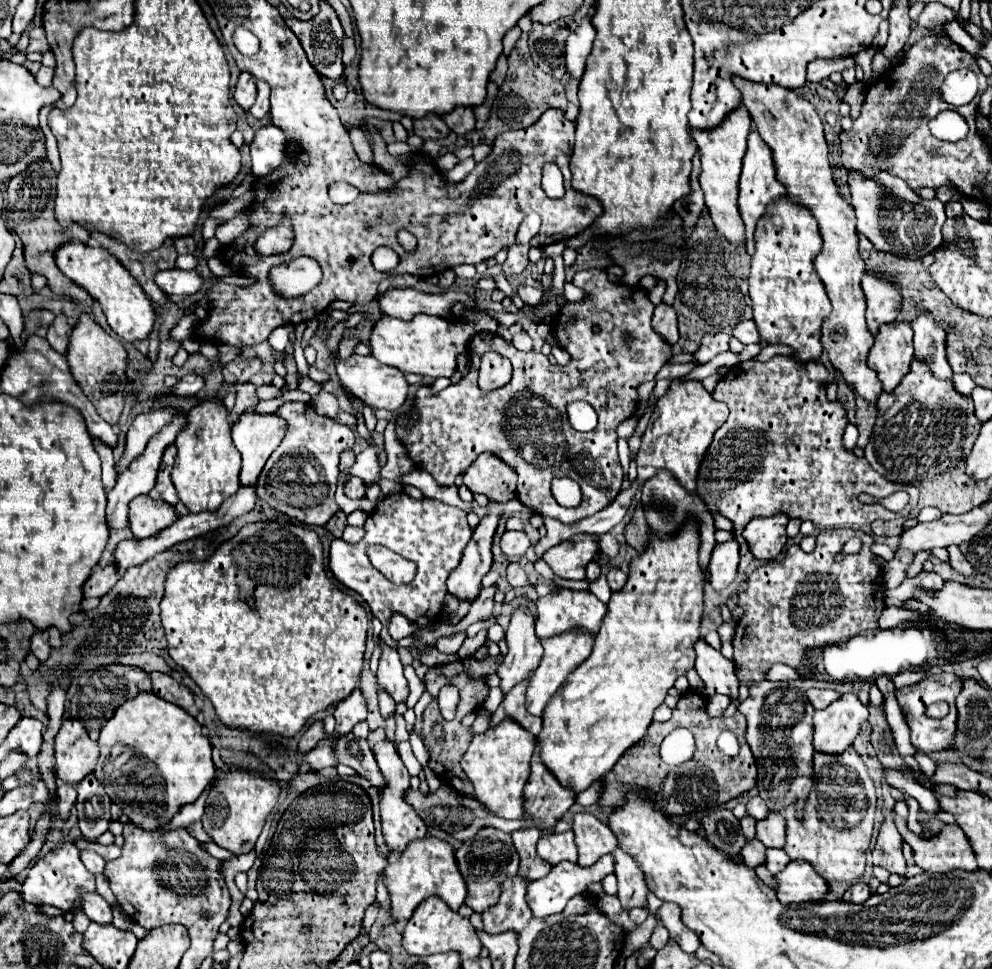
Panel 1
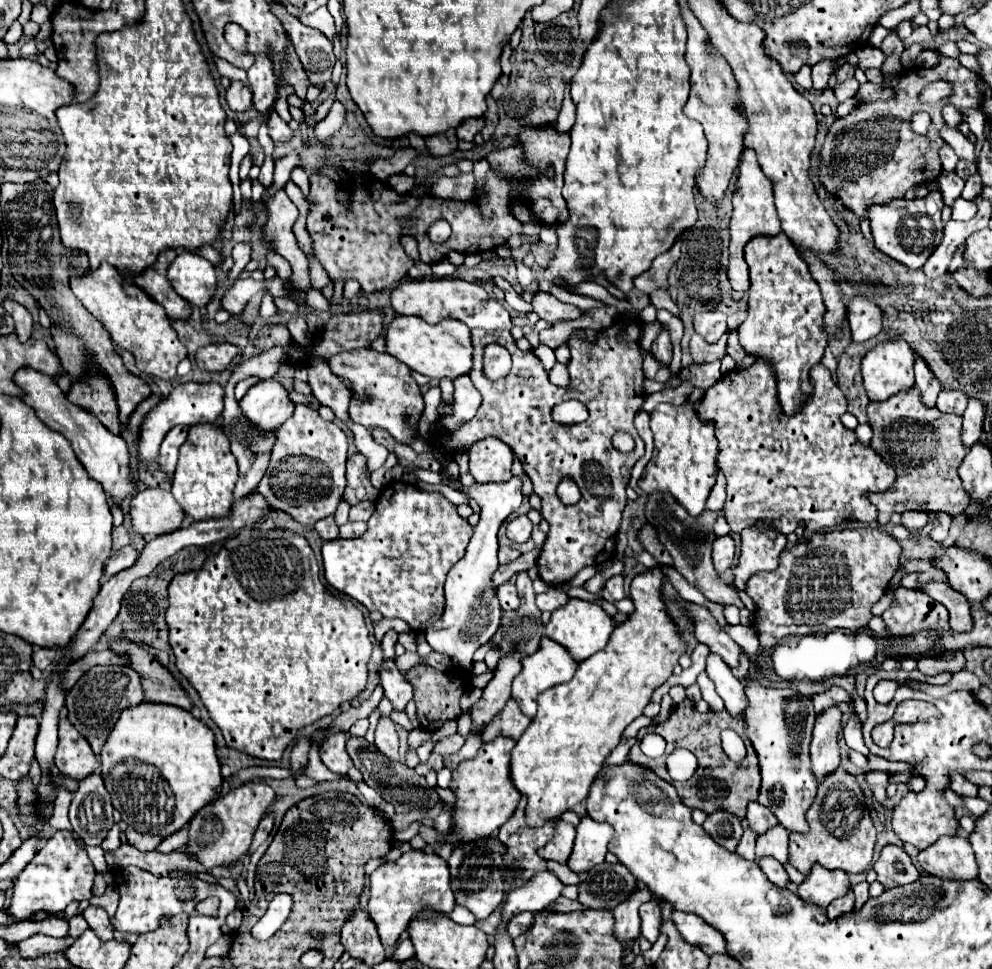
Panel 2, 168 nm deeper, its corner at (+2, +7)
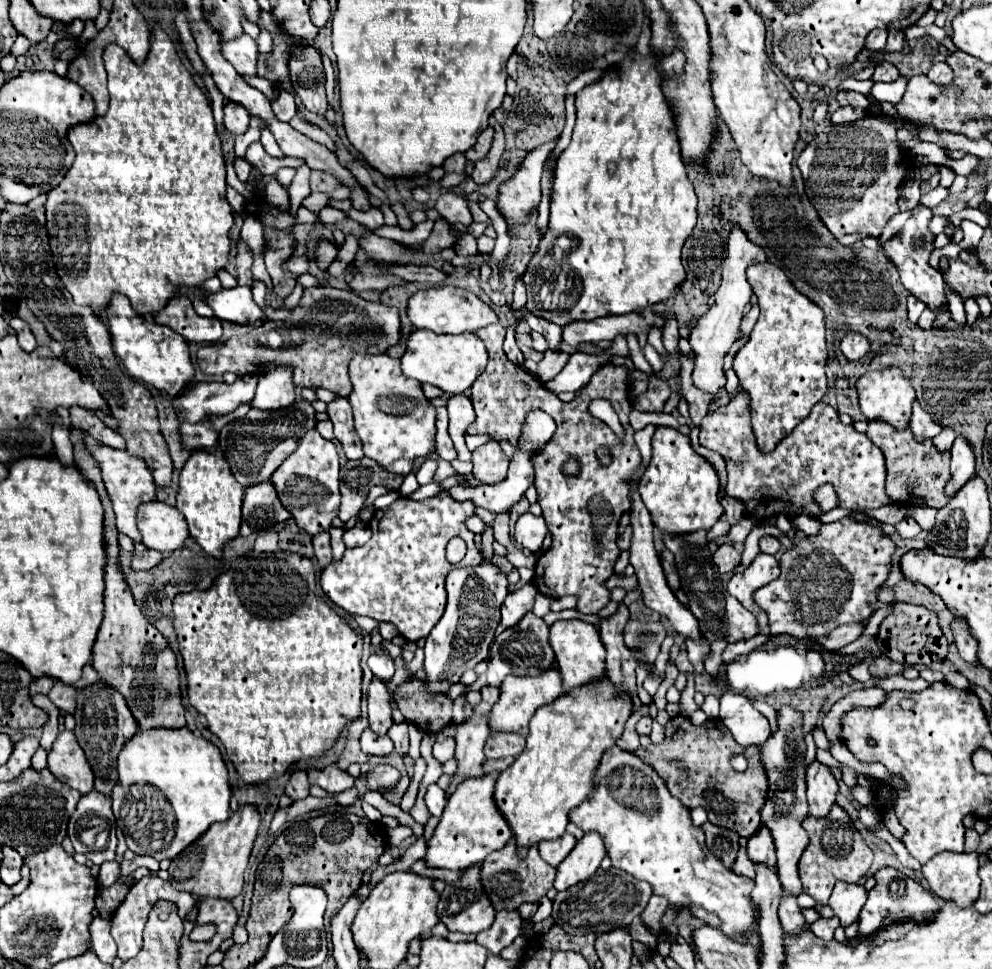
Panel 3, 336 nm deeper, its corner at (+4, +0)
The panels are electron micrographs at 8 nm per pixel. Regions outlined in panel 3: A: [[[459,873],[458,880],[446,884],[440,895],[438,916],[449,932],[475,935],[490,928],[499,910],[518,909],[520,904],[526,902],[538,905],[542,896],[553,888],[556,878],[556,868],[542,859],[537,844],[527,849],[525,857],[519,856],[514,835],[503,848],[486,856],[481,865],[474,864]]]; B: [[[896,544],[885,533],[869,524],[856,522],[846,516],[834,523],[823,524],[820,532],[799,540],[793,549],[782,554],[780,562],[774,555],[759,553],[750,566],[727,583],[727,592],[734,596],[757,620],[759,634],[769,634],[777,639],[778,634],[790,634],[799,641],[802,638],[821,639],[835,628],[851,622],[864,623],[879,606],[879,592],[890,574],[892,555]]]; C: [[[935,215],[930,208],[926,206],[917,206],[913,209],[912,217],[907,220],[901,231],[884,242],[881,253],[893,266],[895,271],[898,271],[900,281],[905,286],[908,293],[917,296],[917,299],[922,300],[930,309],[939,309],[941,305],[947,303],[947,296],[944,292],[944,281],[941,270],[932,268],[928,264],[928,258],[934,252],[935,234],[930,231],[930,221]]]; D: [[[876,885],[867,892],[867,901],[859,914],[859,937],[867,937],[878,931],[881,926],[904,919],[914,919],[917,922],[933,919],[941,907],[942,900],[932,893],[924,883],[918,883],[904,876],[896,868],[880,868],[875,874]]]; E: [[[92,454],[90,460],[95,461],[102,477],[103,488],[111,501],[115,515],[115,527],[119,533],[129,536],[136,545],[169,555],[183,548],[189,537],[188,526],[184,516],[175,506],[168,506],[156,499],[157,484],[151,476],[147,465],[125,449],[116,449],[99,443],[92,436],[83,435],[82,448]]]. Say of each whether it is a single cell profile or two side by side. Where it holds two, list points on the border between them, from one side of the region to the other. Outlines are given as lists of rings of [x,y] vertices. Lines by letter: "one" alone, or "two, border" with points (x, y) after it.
A: two, border (481, 865), (481, 883), (496, 911)
B: two, border (779, 562), (779, 574), (752, 594), (753, 600), (767, 617), (769, 632)
C: one
D: one
E: two, border (155, 499), (143, 502), (136, 508), (135, 519), (136, 527), (140, 534), (140, 544)

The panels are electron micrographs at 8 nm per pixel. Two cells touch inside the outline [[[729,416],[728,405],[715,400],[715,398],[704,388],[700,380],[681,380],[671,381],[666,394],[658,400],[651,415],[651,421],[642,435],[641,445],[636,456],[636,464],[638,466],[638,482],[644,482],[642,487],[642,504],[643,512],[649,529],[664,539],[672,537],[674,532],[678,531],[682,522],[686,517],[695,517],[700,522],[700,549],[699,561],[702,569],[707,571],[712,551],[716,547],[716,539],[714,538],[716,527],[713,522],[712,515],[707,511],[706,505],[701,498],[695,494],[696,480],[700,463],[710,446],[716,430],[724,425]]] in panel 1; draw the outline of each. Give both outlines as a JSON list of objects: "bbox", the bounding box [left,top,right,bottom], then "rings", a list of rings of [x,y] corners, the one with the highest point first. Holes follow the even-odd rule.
[{"bbox":[636,380,729,494],"rings":[[[681,380],[671,381],[666,394],[658,400],[651,415],[651,421],[642,435],[641,445],[636,456],[636,464],[638,466],[638,482],[645,482],[654,476],[656,471],[665,469],[671,472],[675,479],[678,480],[683,488],[686,488],[690,494],[695,494],[696,480],[700,463],[710,446],[716,430],[724,425],[729,416],[728,405],[715,400],[715,398],[704,388],[700,380]]]},{"bbox":[642,469,716,571],"rings":[[[661,469],[656,471],[654,476],[646,480],[642,487],[642,504],[643,512],[645,512],[645,517],[647,523],[649,524],[649,529],[664,539],[672,537],[674,532],[678,531],[682,522],[686,520],[686,517],[695,517],[700,522],[700,549],[699,549],[699,561],[701,563],[702,569],[707,571],[708,563],[710,561],[712,551],[716,547],[716,539],[714,538],[716,527],[713,522],[712,515],[707,511],[706,505],[702,502],[701,498],[697,494],[690,494],[683,488],[674,475],[671,472]]]}]

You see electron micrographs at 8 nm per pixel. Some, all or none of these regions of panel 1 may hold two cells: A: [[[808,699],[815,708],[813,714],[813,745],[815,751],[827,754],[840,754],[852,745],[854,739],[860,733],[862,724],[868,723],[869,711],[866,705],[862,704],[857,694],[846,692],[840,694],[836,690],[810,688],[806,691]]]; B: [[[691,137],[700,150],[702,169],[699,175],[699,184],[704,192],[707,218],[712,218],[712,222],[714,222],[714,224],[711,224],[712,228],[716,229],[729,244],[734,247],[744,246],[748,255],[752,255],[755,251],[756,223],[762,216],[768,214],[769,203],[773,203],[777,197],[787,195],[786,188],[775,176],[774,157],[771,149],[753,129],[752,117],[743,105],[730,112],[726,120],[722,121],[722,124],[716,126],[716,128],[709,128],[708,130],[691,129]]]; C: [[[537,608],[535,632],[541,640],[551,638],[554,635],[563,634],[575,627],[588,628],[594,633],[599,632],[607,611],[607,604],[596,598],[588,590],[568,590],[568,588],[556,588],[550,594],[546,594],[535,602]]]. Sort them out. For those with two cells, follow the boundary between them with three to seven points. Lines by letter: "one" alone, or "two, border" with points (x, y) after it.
A: two, border (841, 695), (826, 707), (815, 710)
B: two, border (752, 128), (746, 139), (736, 200), (744, 227), (744, 245)
C: one

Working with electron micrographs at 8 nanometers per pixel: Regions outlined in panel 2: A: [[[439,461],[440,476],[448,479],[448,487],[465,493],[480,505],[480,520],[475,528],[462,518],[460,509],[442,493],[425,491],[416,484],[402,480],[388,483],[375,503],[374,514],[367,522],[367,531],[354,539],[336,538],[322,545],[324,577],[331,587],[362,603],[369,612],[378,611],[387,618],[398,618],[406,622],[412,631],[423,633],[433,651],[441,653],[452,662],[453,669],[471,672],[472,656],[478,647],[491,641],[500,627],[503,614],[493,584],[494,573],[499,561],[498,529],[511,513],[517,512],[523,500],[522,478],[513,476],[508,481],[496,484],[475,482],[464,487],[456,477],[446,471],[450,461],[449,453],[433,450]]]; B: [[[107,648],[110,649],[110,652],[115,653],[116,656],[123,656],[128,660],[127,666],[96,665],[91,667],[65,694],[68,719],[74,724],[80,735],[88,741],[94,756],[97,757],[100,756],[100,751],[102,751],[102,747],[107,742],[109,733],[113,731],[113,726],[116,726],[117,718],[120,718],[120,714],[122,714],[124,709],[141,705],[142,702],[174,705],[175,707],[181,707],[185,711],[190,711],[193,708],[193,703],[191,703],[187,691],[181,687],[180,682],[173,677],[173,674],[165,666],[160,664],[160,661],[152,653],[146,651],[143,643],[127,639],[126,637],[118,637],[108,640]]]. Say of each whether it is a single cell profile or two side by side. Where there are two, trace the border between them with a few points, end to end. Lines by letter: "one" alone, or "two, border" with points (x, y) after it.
A: two, border (474, 528), (464, 554), (451, 567), (444, 581), (443, 611), (423, 632)
B: two, border (126, 666), (129, 666), (139, 675), (139, 683), (142, 686), (144, 701)

